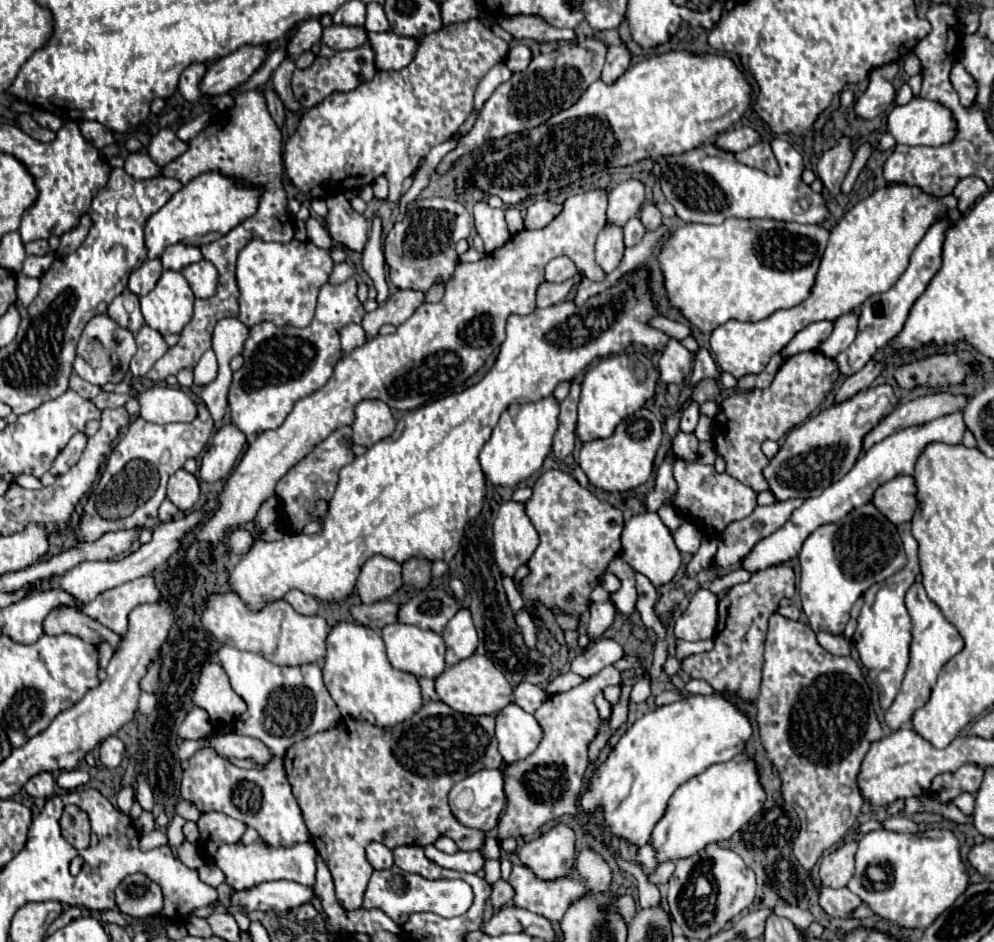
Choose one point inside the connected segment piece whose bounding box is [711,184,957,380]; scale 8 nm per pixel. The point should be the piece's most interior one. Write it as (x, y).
(869, 249)

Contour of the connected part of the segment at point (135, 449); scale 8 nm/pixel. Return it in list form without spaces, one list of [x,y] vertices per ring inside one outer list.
[[[197,404],[199,414],[191,424],[151,424],[137,418],[127,434],[113,448],[105,472],[91,492],[83,516],[75,528],[79,542],[99,540],[99,536],[115,530],[143,526],[153,530],[159,524],[157,510],[165,500],[165,488],[171,474],[183,468],[187,458],[197,458],[213,434],[213,420],[205,404]]]

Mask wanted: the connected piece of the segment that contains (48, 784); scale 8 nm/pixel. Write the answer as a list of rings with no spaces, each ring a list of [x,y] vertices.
[[[51,772],[35,774],[35,776],[25,784],[25,790],[27,790],[29,796],[33,796],[33,798],[49,798],[49,796],[53,796],[53,788],[55,788],[55,780],[53,780]]]

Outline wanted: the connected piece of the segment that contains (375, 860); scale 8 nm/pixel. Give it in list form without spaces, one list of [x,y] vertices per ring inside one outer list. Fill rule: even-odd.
[[[371,842],[367,846],[367,860],[375,870],[387,870],[393,866],[393,852],[379,842]]]

